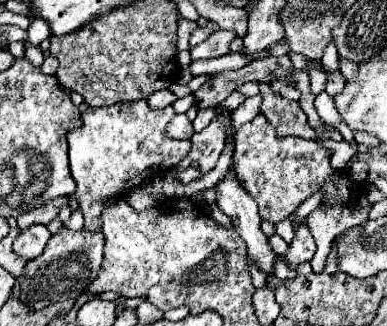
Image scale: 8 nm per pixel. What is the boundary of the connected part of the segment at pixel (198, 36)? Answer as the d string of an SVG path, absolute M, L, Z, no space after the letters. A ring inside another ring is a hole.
M210 22L205 27L198 27L196 28L189 39L190 47L198 45L205 41L214 31L218 30L218 26L215 23Z

